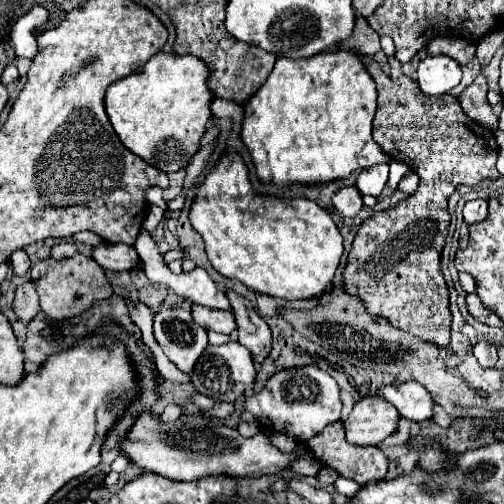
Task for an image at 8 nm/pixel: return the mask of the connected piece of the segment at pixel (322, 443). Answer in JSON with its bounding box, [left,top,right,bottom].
[309,420,387,486]

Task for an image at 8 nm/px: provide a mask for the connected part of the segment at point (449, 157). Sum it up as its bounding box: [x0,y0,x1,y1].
[343,56,499,348]

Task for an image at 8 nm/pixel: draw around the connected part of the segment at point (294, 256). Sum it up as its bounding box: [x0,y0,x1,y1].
[189,152,343,300]

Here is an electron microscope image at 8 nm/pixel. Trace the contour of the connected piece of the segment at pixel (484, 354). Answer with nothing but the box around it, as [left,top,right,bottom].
[473,338,497,368]

